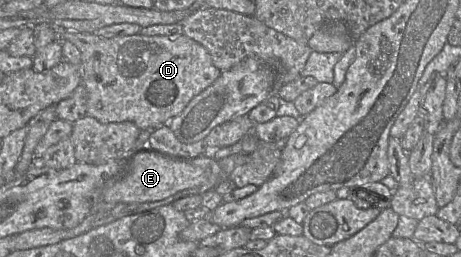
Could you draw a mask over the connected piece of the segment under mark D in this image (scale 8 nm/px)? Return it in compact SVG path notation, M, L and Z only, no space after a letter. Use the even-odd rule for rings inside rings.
M57 29L57 40L59 40L61 43L62 41L69 41L79 49L81 54L81 83L85 86L87 91L87 115L94 117L101 123L130 121L137 125L141 130L159 128L160 126L164 125L168 119L172 119L173 117L179 115L188 105L188 103L192 100L192 98L201 93L207 87L209 87L221 74L221 71L213 64L211 55L206 50L206 48L197 41L184 34L176 34L169 36L146 36L142 35L141 33L138 33L134 35L104 38L94 33Z

